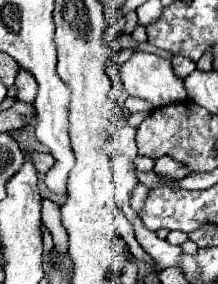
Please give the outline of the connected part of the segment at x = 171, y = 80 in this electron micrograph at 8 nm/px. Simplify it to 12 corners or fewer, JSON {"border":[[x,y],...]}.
{"border":[[135,53],[119,67],[125,91],[153,109],[189,99],[171,61]]}

